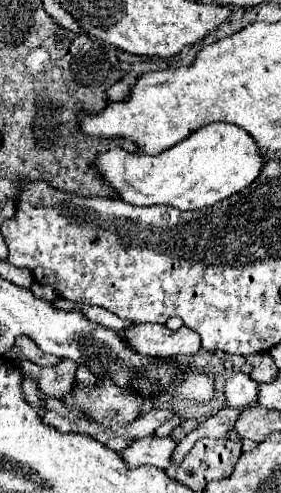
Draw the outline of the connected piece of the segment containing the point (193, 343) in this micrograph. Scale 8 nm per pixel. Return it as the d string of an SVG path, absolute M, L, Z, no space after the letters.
M138 323L120 331L120 337L128 343L128 347L140 351L140 355L152 357L190 357L200 349L200 335L188 327L170 331L166 325Z

